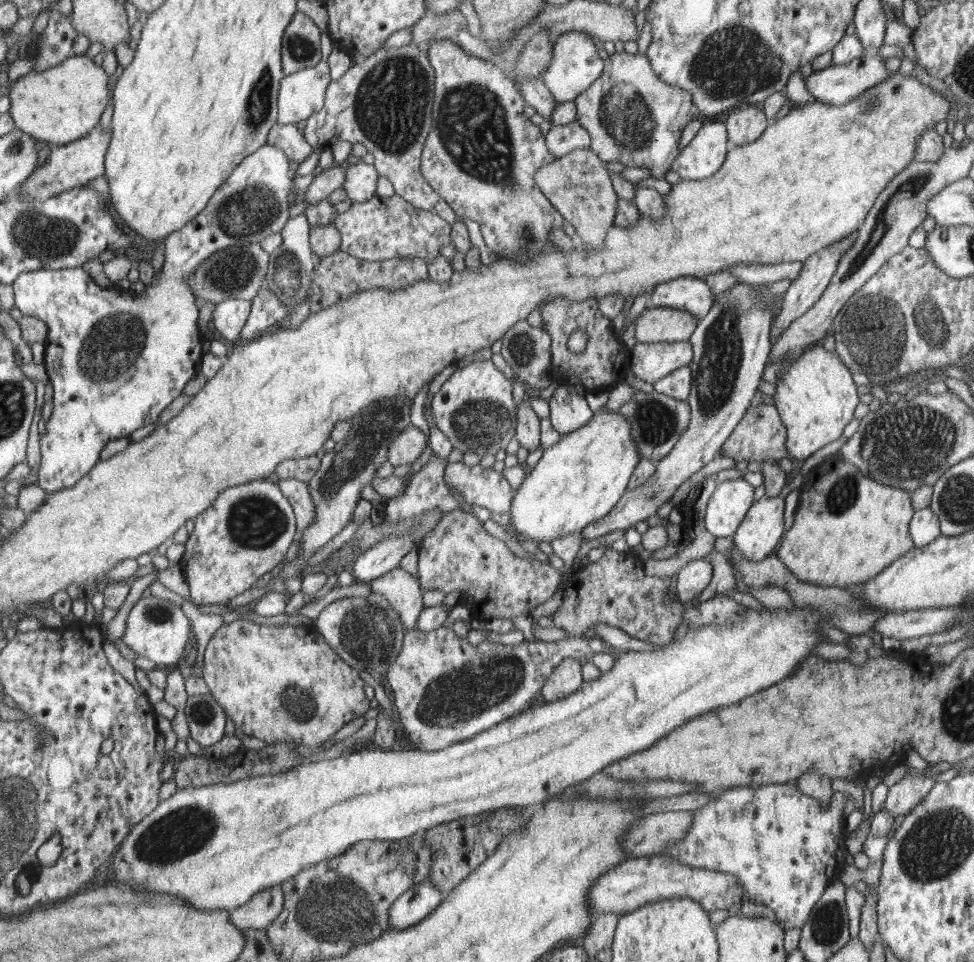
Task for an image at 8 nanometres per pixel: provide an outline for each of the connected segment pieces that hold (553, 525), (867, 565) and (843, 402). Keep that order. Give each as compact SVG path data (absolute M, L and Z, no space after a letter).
M600 409L596 411L596 416L591 422L588 422L587 426L580 427L578 431L574 431L568 433L566 435L561 435L560 439L556 444L546 448L543 450L542 457L534 466L534 468L527 472L526 478L516 491L515 499L512 500L512 512L510 512L512 517L512 523L514 531L510 533L514 536L519 542L520 537L532 538L532 540L536 540L537 542L552 542L554 539L558 539L560 537L571 535L574 532L581 532L584 527L588 527L598 520L603 519L604 516L610 514L612 510L616 506L618 506L618 502L623 498L625 491L627 490L627 486L632 474L634 474L634 470L636 470L636 466L638 466L638 462L642 458L639 456L639 448L636 447L635 440L632 439L632 420L626 419L622 413L618 411L608 411L608 409Z
M838 454L828 456L814 467L798 490L799 502L794 524L784 535L777 556L800 581L840 588L864 583L915 547L909 533L909 523L915 513L911 491L884 485L867 477L856 465L848 463Z
M821 344L813 345L804 354L791 362L780 365L772 377L776 388L773 400L782 424L786 426L786 450L793 460L806 460L826 444L838 440L846 425L854 418L854 409L859 403L857 386L852 373L835 351L829 351Z

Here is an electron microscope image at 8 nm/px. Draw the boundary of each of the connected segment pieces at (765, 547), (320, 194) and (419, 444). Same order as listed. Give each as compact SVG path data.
M764 496L751 507L739 530L733 536L733 546L746 560L760 562L774 552L784 534L784 496Z
M334 165L314 176L310 186L304 194L300 195L300 204L307 207L310 203L318 203L330 197L338 188L342 188L346 176L346 165Z
M408 426L407 430L392 442L388 462L394 467L401 464L412 465L421 456L427 443L427 436L418 427Z

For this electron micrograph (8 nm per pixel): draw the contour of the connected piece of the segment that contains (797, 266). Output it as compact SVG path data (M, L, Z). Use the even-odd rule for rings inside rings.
M803 262L782 263L778 265L733 265L728 272L740 283L750 286L766 286L780 280L793 282L802 269Z

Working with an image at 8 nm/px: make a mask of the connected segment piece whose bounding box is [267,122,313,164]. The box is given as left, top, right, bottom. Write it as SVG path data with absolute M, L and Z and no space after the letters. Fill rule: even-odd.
M277 122L268 134L270 145L283 149L287 156L300 164L313 152L313 148L306 142L302 133L294 123L281 125Z

